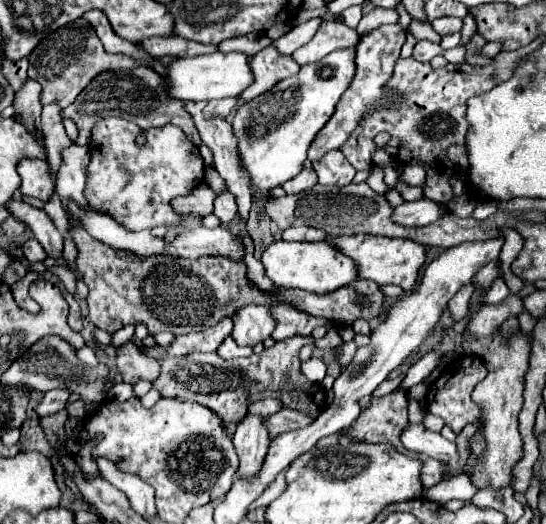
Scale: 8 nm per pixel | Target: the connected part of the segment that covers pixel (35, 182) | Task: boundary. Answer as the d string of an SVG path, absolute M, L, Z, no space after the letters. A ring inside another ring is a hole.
M22 160L18 164L18 174L22 178L20 192L24 196L38 198L42 202L48 202L54 194L54 180L48 170L48 162L40 160Z

